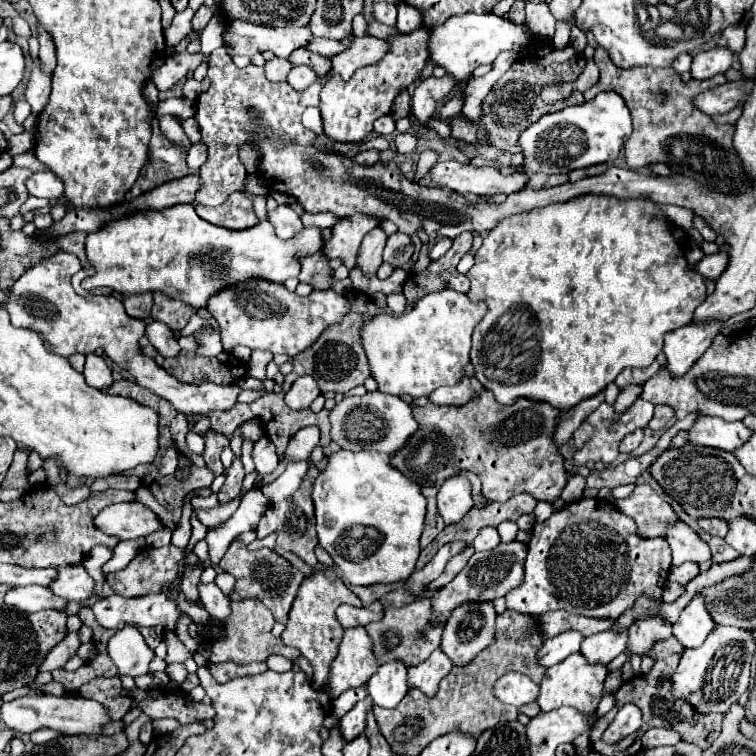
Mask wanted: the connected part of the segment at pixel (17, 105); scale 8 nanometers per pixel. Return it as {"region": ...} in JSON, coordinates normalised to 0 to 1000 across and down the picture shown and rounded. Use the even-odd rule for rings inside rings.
{"region":[[[32,126],[24,128],[24,131],[19,134],[19,157],[21,157],[21,163],[29,165],[32,157],[34,157],[40,149],[42,149],[42,147],[40,147],[40,136],[34,134],[34,128],[32,128]]]}

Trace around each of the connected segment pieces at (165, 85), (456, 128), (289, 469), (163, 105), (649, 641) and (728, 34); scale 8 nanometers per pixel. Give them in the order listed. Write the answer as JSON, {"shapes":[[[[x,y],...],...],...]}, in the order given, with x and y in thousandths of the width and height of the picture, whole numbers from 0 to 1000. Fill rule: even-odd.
{"shapes":[[[[233,70],[230,75],[220,78],[198,102],[209,120],[222,120],[228,112],[233,112],[238,104],[249,99],[249,94],[257,94],[267,81],[267,73],[251,73],[251,70]]],[[[606,157],[606,163],[598,163],[598,181],[614,189],[630,189],[630,163],[614,157]]],[[[381,610],[376,626],[354,644],[347,644],[347,652],[354,663],[373,663],[373,660],[381,660],[392,647],[394,642],[399,639],[399,631],[405,628],[405,620],[407,620],[407,610]]],[[[246,128],[225,130],[209,136],[208,155],[226,151],[241,159],[255,155],[258,151],[258,134]]],[[[860,816],[852,821],[841,821],[836,824],[836,829],[831,832],[831,853],[828,861],[833,866],[854,866],[860,864],[860,858],[870,851],[878,848],[889,840],[889,827],[870,819],[870,816]]],[[[971,30],[966,36],[960,36],[960,41],[952,44],[950,52],[950,62],[960,62],[968,70],[979,70],[984,62],[984,30]]]]}

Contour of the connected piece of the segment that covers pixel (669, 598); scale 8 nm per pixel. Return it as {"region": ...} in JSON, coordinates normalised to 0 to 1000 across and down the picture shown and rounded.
{"region":[[[881,771],[881,776],[878,776],[878,784],[876,784],[876,795],[878,798],[889,798],[889,795],[894,795],[899,787],[902,787],[902,774],[897,774],[897,771]]]}

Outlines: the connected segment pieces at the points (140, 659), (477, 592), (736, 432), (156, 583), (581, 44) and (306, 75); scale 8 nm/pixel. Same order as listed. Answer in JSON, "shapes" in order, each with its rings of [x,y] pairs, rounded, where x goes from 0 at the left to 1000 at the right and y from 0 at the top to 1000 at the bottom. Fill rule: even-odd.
{"shapes":[[[[164,829],[146,845],[146,869],[159,893],[193,893],[196,877],[204,872],[204,861],[190,851],[190,843],[180,829]]],[[[685,716],[661,718],[651,729],[627,731],[619,742],[619,747],[587,776],[582,776],[571,790],[571,824],[590,824],[595,816],[595,808],[606,803],[606,798],[643,798],[667,790],[680,776],[690,774],[693,766],[693,739],[696,739],[696,721]]],[[[923,552],[910,567],[913,589],[931,589],[955,597],[971,597],[992,581],[995,570],[981,562],[981,557],[963,560],[952,552]]],[[[230,721],[193,724],[161,755],[140,761],[140,769],[161,790],[212,784],[214,774],[233,763],[241,734],[243,726]]],[[[762,34],[757,36],[753,60],[765,69],[771,70],[776,60],[775,44],[769,41]]],[[[405,86],[389,89],[389,91],[384,94],[384,99],[381,99],[381,110],[384,110],[392,120],[405,118],[407,112],[413,112],[413,110],[417,110],[419,106],[421,101],[418,97]]]]}

